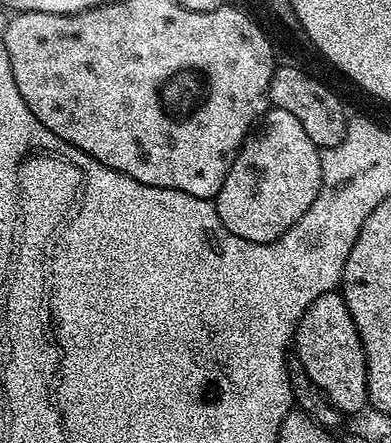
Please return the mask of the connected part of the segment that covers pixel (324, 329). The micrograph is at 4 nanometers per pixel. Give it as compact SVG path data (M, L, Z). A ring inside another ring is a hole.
M331 292L320 296L306 309L294 331L292 350L300 364L304 364L308 380L316 384L316 388L343 416L367 409L368 376L364 348L341 293Z

